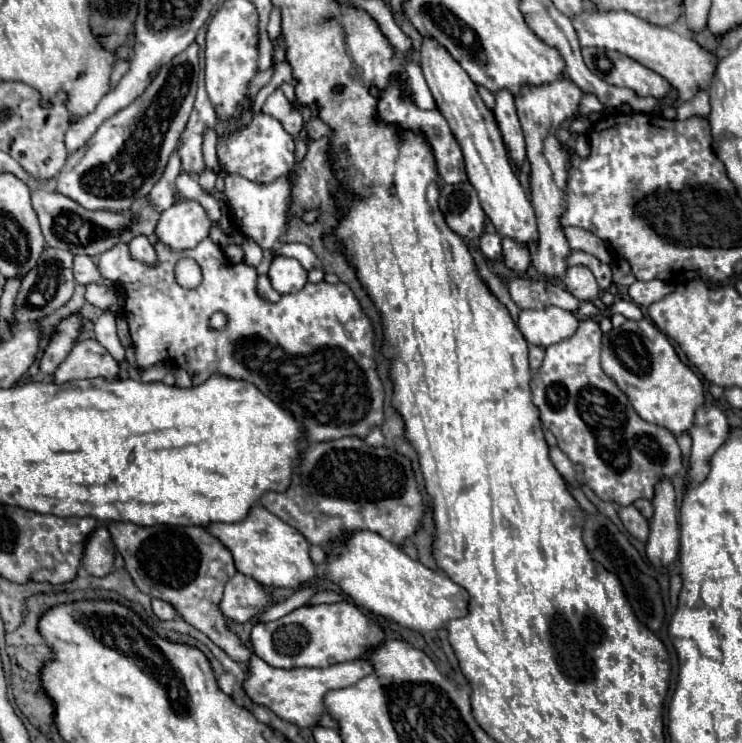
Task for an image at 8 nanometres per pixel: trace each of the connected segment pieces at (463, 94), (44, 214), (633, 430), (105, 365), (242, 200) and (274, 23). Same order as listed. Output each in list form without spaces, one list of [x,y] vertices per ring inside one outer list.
[[[433,38],[423,40],[421,70],[425,74],[427,86],[437,102],[439,112],[449,122],[449,128],[453,130],[453,136],[457,138],[463,150],[469,182],[473,184],[481,208],[487,214],[487,218],[493,222],[497,234],[503,238],[511,238],[517,244],[535,242],[539,236],[537,236],[537,218],[533,206],[527,198],[527,192],[523,190],[523,186],[519,184],[515,172],[507,162],[501,132],[495,124],[493,112],[485,106],[481,96],[477,94],[475,82],[467,76],[467,72],[463,72],[463,68],[451,58],[451,54],[443,46],[439,46]]]
[[[33,190],[31,194],[33,208],[37,212],[41,232],[45,236],[47,246],[51,248],[67,248],[71,254],[85,254],[85,256],[101,256],[103,252],[111,250],[115,244],[125,242],[129,244],[135,236],[149,236],[155,232],[155,224],[159,222],[159,212],[149,204],[149,198],[135,200],[135,204],[127,212],[109,212],[109,210],[85,210],[81,204],[75,204],[75,200],[55,192],[55,190]]]
[[[581,320],[571,338],[545,348],[543,364],[531,380],[531,392],[533,404],[539,408],[541,424],[557,438],[557,446],[569,456],[569,460],[583,466],[583,476],[587,468],[587,486],[601,500],[615,502],[617,506],[629,506],[637,498],[651,500],[661,476],[673,478],[683,470],[683,458],[675,436],[663,426],[645,422],[633,410],[619,386],[605,376],[601,368],[601,330],[595,320]]]
[[[81,340],[73,346],[67,360],[57,368],[55,382],[63,384],[95,376],[115,380],[117,374],[119,374],[119,364],[97,340]]]
[[[227,176],[225,178],[225,194],[229,198],[229,208],[231,208],[237,230],[243,236],[253,238],[263,250],[273,248],[287,226],[287,210],[289,210],[289,202],[291,202],[289,178],[283,176],[271,184],[255,184],[247,178]]]
[[[273,6],[271,18],[269,18],[269,34],[271,34],[271,38],[277,38],[279,32],[281,32],[281,8]]]

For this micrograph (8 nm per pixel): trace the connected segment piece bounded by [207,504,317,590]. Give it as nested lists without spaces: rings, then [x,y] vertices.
[[[259,504],[251,508],[249,516],[243,522],[235,522],[235,524],[219,522],[207,526],[207,530],[231,550],[235,558],[235,566],[241,574],[251,576],[255,582],[267,588],[281,586],[281,588],[297,590],[317,576],[315,564],[309,556],[307,538]]]

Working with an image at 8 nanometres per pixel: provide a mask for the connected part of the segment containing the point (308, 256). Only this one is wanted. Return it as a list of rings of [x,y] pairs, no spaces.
[[[281,244],[275,250],[275,256],[289,256],[289,258],[297,258],[305,270],[313,270],[315,266],[319,266],[319,260],[315,256],[315,252],[305,246],[305,244]]]

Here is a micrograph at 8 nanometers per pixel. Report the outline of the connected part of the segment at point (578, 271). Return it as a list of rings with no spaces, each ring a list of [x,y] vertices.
[[[573,266],[565,272],[563,278],[567,290],[577,298],[577,300],[595,300],[599,296],[599,288],[597,288],[597,280],[591,274],[589,268],[585,266]]]

